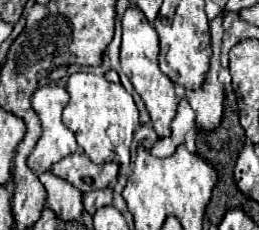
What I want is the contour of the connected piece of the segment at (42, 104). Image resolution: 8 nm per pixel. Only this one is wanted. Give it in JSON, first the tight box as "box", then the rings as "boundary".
{"box":[27,84,77,172],"boundary":[[[51,84],[51,86],[43,86],[39,88],[33,98],[31,98],[31,106],[33,110],[37,112],[39,120],[41,120],[41,128],[43,128],[43,134],[41,138],[37,140],[33,152],[29,154],[27,158],[27,166],[33,170],[33,172],[47,172],[55,162],[59,162],[61,158],[73,154],[77,150],[77,142],[75,142],[75,134],[61,122],[61,112],[63,108],[67,106],[69,102],[69,92],[63,88],[63,86],[57,86],[57,84]]]}

